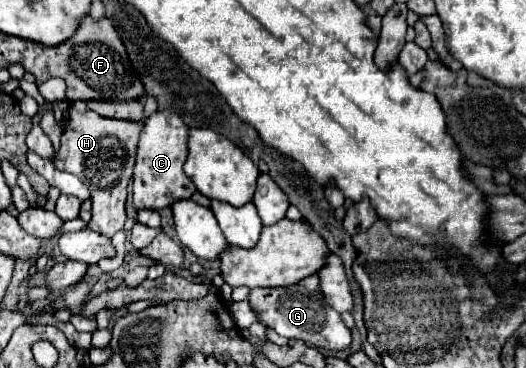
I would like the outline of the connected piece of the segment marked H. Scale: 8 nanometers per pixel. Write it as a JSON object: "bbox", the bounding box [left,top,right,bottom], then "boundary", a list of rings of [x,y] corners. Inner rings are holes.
{"bbox":[54,101,144,237],"boundary":[[[84,101],[70,103],[66,127],[62,133],[62,145],[54,165],[60,171],[74,173],[90,189],[92,219],[88,223],[88,229],[102,233],[104,237],[112,237],[116,231],[124,227],[126,187],[132,177],[132,169],[136,161],[136,145],[138,145],[142,127],[144,127],[142,121],[102,117],[90,111]]]}

